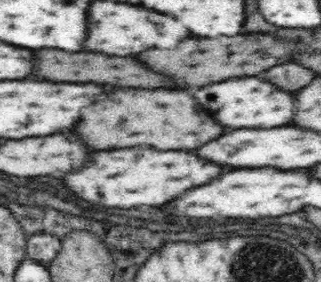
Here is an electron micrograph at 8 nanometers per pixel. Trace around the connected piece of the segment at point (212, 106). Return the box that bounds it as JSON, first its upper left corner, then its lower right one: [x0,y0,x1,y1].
[196,77,292,129]

